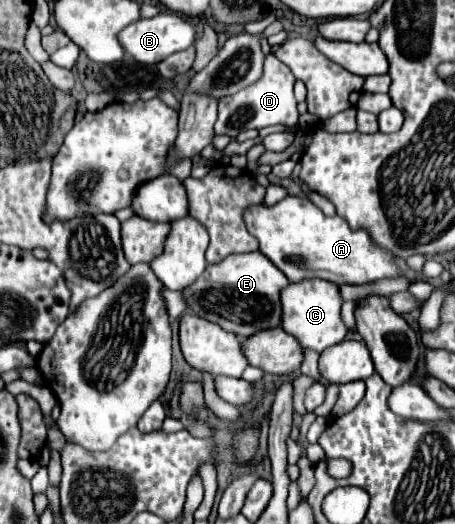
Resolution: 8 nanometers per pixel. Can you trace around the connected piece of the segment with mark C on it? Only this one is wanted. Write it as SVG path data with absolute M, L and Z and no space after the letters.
M301 280L301 284L289 284L285 292L281 292L283 304L283 324L281 328L297 340L301 340L303 348L311 348L315 352L323 352L329 346L335 346L345 340L349 328L341 320L343 298L339 286L325 280Z

